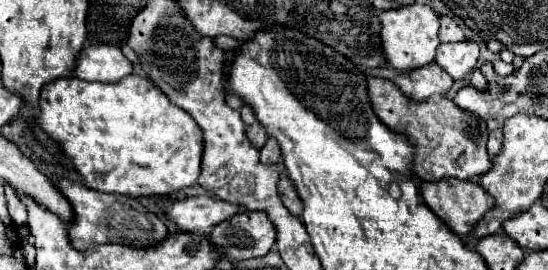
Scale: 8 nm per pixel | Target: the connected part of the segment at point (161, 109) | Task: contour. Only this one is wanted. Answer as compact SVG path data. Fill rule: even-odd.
M112 44L84 46L76 58L76 66L72 72L76 78L58 78L42 88L40 112L34 122L40 126L42 132L46 132L52 142L58 144L62 156L72 162L76 172L82 176L86 188L138 198L178 192L198 180L202 158L202 130L198 128L198 124L192 122L192 118L184 110L170 104L170 100L166 100L148 78L132 74L132 64L126 60L120 48Z

